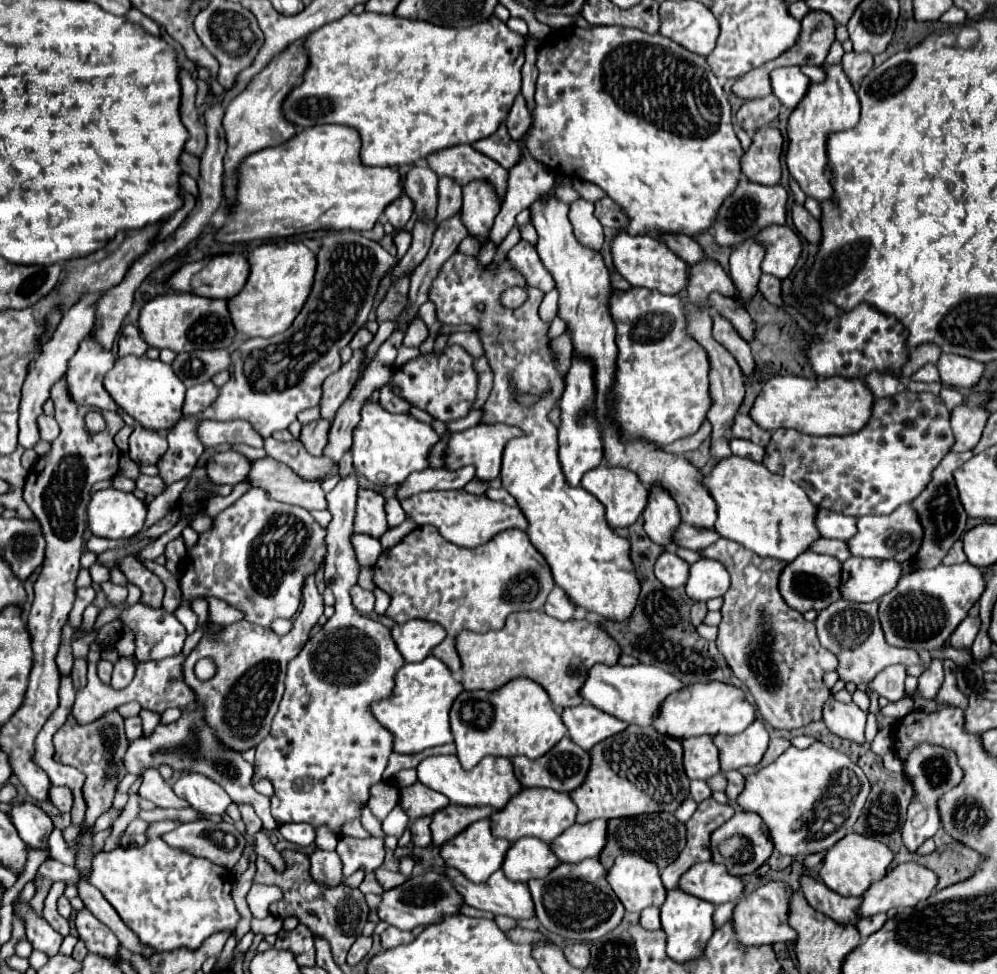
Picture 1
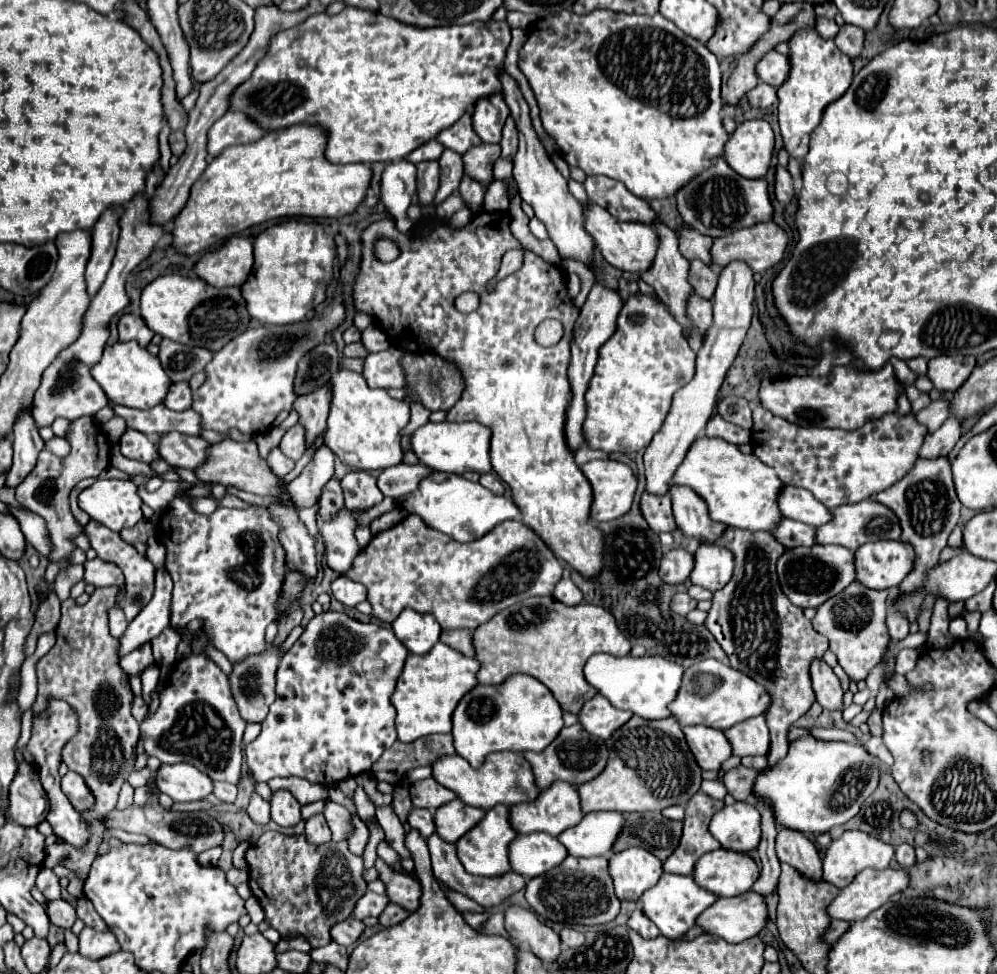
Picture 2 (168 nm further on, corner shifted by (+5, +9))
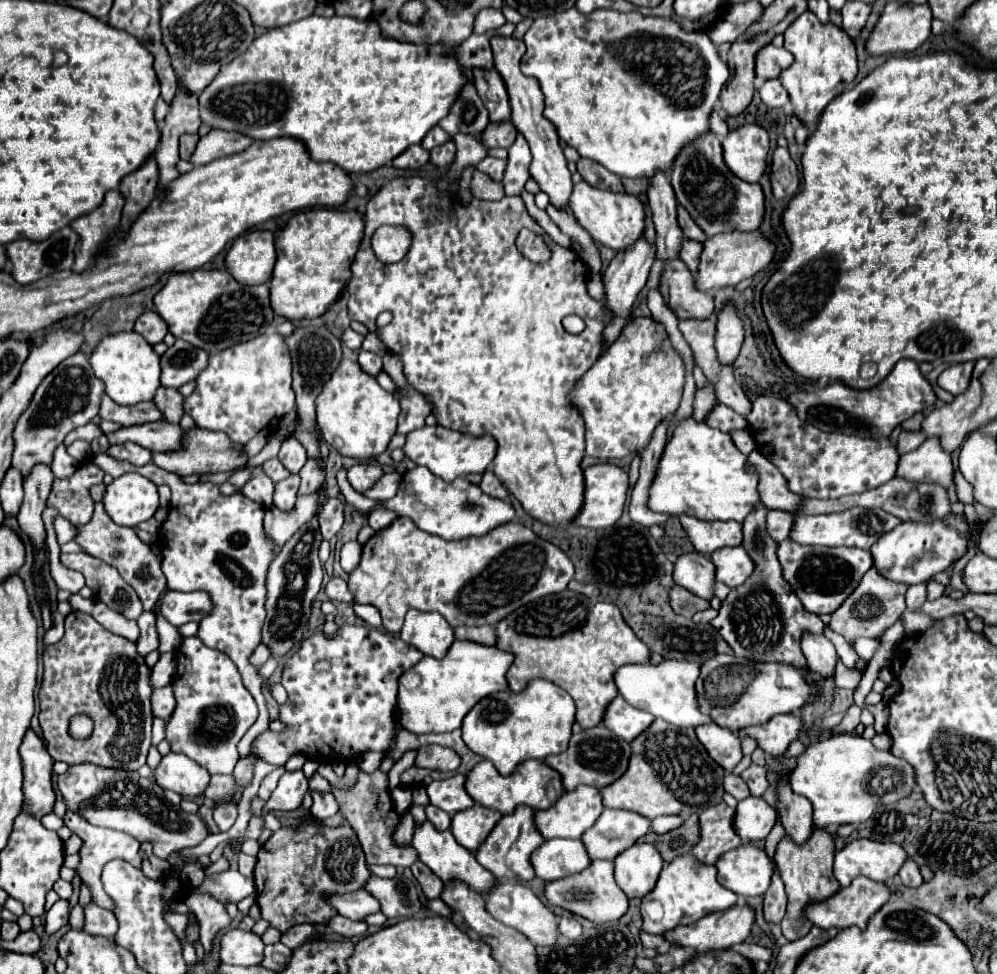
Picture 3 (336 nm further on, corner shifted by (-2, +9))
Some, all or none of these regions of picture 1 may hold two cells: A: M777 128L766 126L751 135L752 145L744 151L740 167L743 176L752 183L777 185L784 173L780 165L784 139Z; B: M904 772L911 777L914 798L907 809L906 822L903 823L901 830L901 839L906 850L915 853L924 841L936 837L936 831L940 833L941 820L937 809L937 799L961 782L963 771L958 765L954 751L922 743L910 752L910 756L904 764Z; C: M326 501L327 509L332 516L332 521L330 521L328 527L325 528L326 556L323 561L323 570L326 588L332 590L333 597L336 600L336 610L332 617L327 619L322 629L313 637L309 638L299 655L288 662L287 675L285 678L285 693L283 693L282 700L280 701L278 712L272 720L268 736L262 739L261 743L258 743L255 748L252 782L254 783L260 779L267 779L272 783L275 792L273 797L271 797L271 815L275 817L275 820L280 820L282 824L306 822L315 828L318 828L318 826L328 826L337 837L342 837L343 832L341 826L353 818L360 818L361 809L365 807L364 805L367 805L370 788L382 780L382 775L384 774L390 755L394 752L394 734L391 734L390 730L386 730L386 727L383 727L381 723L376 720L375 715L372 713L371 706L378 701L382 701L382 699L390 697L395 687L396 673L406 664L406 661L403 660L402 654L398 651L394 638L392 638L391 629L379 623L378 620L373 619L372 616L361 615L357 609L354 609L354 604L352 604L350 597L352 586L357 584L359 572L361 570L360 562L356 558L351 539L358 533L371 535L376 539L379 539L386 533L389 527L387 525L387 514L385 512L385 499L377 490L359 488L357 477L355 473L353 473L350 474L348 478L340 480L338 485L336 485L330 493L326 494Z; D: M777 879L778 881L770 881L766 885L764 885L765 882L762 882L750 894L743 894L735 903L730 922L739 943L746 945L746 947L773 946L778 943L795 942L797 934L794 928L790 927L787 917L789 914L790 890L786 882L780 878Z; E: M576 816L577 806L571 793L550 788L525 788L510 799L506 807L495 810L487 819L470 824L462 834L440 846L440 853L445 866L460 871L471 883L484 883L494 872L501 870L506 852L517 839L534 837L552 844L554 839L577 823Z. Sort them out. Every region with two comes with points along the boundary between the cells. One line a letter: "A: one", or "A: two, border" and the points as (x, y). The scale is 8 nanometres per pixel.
A: one
B: one
C: two, border (359, 488), (356, 492), (352, 528), (355, 533)
D: one
E: two, border (489, 817), (491, 832), (512, 842)

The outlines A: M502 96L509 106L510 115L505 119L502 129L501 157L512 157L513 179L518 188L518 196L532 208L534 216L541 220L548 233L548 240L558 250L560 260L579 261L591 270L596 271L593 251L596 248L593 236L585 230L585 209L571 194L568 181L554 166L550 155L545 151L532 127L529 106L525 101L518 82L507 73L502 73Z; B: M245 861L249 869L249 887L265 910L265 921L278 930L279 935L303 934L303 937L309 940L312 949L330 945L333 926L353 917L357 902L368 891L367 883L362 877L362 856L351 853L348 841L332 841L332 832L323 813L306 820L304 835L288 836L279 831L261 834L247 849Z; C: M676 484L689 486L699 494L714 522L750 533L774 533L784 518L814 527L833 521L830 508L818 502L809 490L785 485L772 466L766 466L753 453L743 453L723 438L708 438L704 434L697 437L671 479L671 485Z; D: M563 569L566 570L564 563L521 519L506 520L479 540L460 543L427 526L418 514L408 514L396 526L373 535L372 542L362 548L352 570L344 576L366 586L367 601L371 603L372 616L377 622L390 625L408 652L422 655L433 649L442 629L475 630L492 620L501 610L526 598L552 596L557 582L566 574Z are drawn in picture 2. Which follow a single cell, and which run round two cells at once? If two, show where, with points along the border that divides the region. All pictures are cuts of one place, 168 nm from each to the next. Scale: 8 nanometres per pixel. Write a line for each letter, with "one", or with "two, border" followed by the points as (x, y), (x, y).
A: two, border (510, 114), (518, 132), (517, 148), (513, 157)
B: two, border (304, 835), (310, 843), (315, 845), (331, 841)
C: two, border (786, 485), (779, 495), (779, 508), (784, 517)
D: two, border (390, 625), (405, 607), (412, 607), (418, 611), (431, 614), (442, 628)

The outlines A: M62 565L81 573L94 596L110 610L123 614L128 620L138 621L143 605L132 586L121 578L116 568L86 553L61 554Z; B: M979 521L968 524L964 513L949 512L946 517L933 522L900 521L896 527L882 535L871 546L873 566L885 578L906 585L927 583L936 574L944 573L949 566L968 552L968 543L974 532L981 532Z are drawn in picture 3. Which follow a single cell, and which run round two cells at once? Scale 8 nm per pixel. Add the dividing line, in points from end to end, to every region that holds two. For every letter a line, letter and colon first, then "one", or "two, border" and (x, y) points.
A: one
B: one

